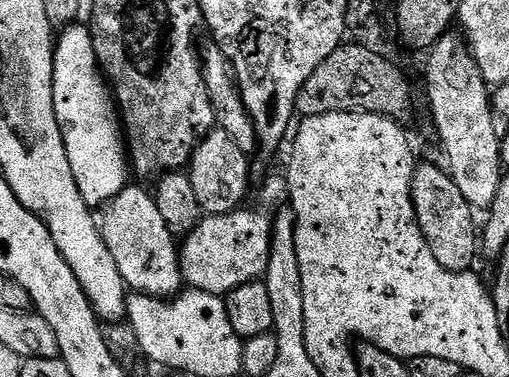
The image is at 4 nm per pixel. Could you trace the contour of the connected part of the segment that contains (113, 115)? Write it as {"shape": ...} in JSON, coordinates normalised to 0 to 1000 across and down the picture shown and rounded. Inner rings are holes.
{"shape":[[[151,64],[124,72],[108,103],[102,156],[106,297],[153,509],[175,552],[202,552],[253,491],[255,422],[226,257],[185,138],[179,77]]]}

